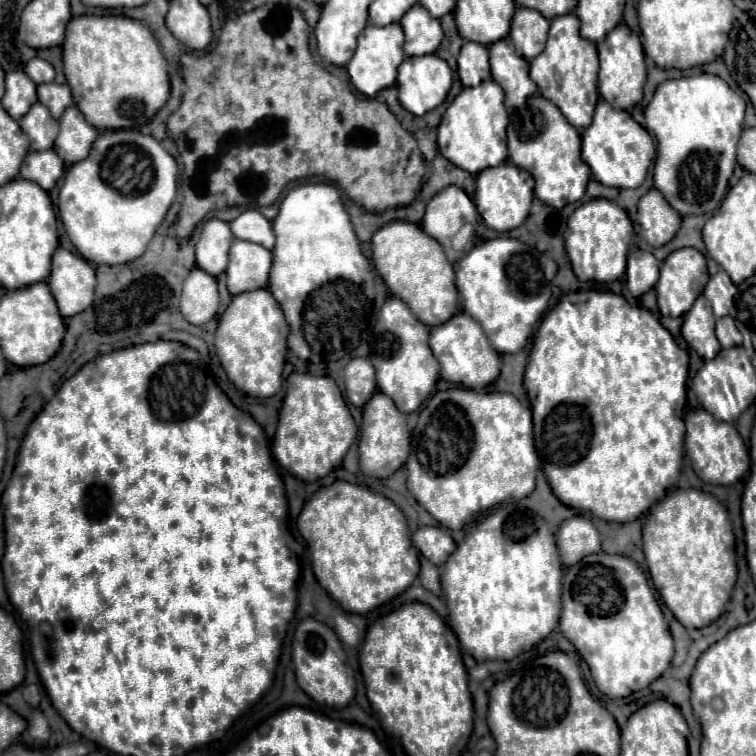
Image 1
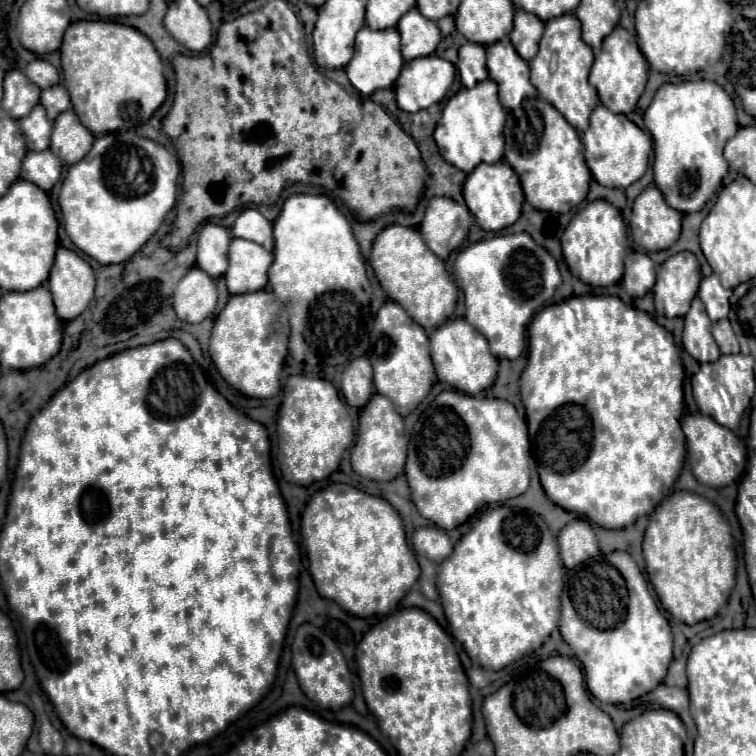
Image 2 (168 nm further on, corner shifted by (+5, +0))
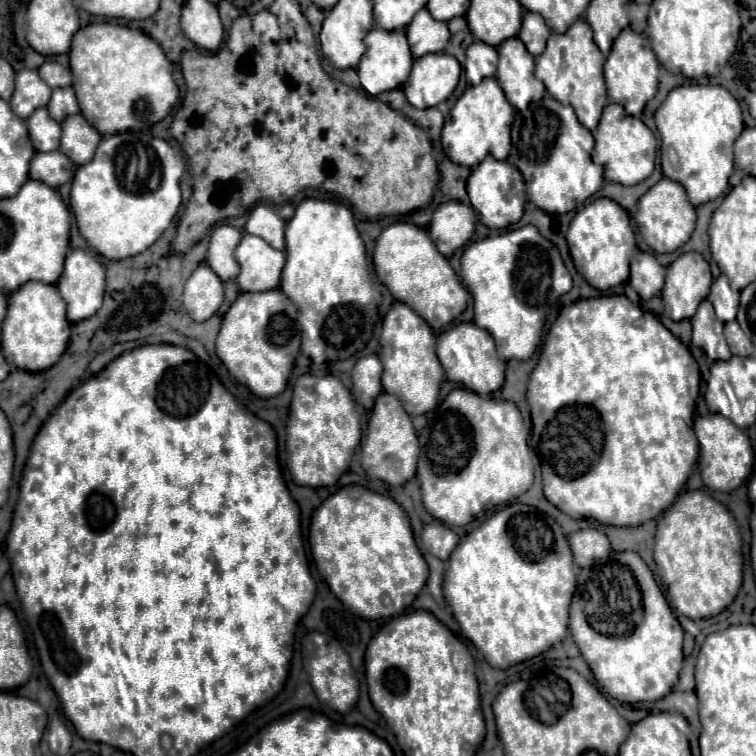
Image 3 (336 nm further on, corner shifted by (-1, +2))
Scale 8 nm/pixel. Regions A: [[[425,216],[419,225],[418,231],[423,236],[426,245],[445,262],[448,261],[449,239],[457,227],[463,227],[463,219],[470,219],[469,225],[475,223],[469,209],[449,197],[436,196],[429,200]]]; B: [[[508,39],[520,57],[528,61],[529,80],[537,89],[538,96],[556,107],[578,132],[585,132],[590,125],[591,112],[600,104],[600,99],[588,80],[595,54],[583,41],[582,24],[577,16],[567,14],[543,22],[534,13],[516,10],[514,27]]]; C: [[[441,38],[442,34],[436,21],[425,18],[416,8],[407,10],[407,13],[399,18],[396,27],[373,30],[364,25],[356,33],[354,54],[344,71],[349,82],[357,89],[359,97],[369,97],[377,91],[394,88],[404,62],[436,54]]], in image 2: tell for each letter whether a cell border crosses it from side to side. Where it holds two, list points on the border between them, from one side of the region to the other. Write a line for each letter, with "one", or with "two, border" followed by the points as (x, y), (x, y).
A: one
B: two, border (544, 22), (537, 51), (528, 62)
C: two, border (396, 27), (399, 33), (399, 48), (404, 61)

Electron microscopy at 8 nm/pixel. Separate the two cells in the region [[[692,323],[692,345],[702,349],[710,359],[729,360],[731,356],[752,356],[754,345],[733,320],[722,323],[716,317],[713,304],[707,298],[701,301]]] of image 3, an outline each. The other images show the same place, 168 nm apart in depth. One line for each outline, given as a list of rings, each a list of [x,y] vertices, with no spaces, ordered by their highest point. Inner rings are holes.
[[[707,298],[701,301],[690,320],[692,345],[702,349],[712,362],[731,358],[731,350],[724,336],[724,324],[716,317],[713,304]]]
[[[737,320],[724,323],[724,336],[732,356],[752,356],[754,354],[754,345],[739,327]]]

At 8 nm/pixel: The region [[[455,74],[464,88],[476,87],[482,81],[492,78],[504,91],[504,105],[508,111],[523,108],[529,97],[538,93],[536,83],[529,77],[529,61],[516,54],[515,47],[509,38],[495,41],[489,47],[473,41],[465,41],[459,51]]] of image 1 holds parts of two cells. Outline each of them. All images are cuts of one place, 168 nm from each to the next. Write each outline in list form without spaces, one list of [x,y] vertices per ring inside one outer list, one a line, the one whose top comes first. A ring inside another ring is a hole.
[[[509,38],[489,45],[491,78],[504,91],[504,105],[508,111],[523,108],[529,97],[538,93],[537,85],[529,77],[529,61],[516,54]]]
[[[465,41],[459,51],[455,74],[464,88],[476,87],[482,81],[491,79],[489,48]]]

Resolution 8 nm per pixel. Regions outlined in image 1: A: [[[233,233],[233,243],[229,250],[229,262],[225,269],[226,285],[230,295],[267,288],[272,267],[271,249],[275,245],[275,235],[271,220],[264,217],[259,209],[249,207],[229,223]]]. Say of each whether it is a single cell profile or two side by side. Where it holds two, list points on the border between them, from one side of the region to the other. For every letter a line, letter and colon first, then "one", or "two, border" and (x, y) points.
A: two, border (234, 239), (251, 240), (270, 250)

